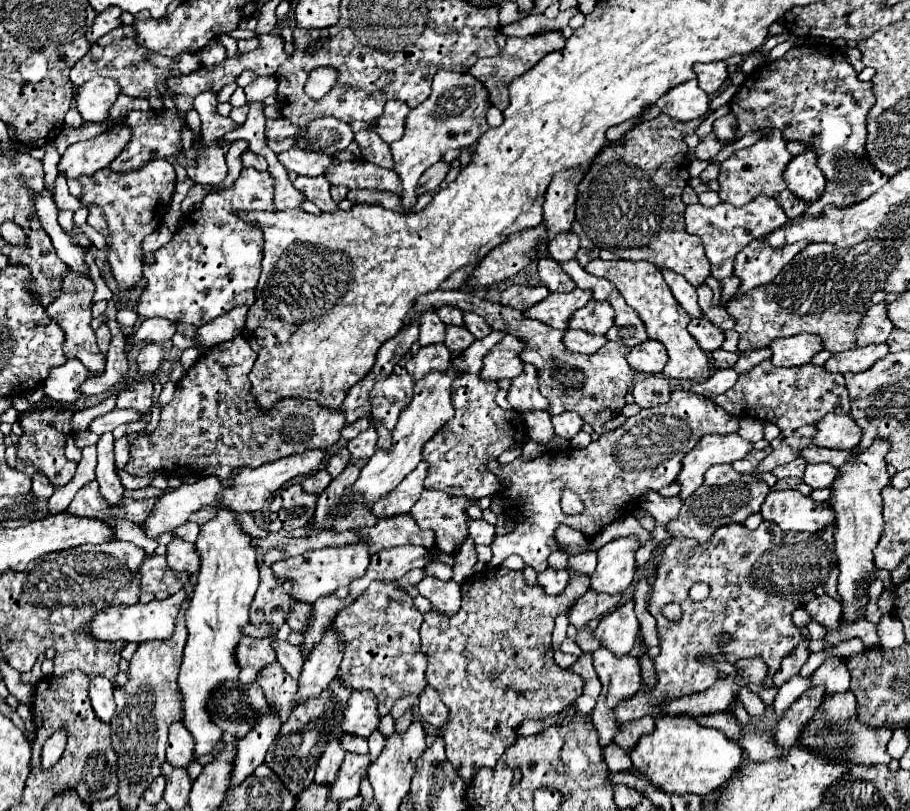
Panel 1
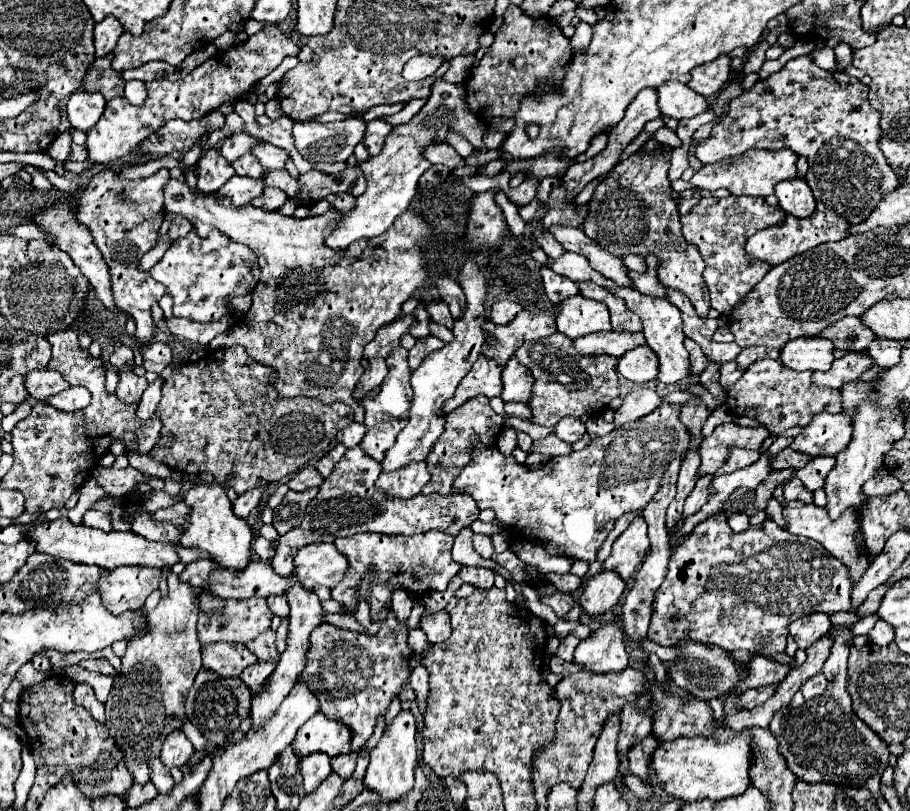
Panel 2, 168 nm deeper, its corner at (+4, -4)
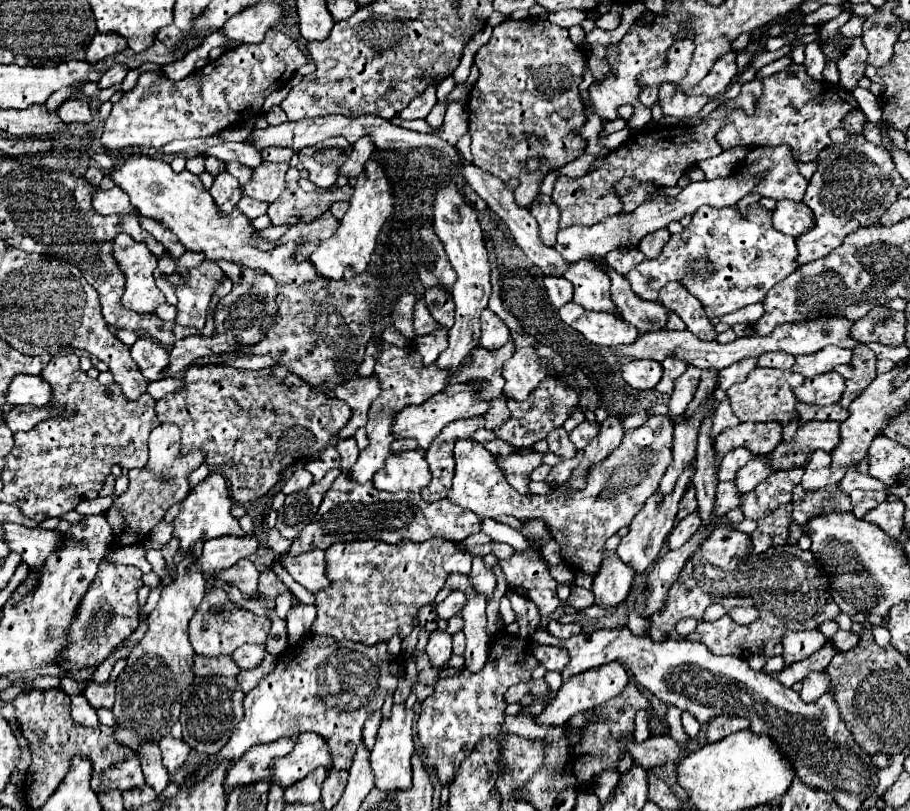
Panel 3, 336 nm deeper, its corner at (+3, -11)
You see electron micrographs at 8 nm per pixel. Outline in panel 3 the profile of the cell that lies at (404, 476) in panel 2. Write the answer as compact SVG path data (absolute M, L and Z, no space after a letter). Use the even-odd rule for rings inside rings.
M403 451L387 459L385 467L373 477L373 485L383 491L421 493L431 483L431 471L423 451Z

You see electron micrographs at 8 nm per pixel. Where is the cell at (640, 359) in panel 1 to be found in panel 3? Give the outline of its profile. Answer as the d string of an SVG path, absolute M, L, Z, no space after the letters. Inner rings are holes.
M637 359L623 365L623 379L635 389L653 389L661 375L663 367L653 359Z

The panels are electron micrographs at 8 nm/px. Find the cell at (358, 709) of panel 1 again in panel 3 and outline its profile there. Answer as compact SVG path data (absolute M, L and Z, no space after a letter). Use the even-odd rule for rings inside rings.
M301 733L295 749L287 757L275 761L273 783L279 783L281 787L289 787L291 783L303 779L315 767L329 769L331 763L333 763L333 755L329 751L329 743L321 735Z

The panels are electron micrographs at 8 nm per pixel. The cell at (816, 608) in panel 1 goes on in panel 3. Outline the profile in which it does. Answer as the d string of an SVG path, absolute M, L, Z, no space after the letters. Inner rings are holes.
M817 629L785 633L783 635L783 657L787 661L785 665L801 661L801 659L807 659L815 651L819 651L825 643L827 643L827 639Z

